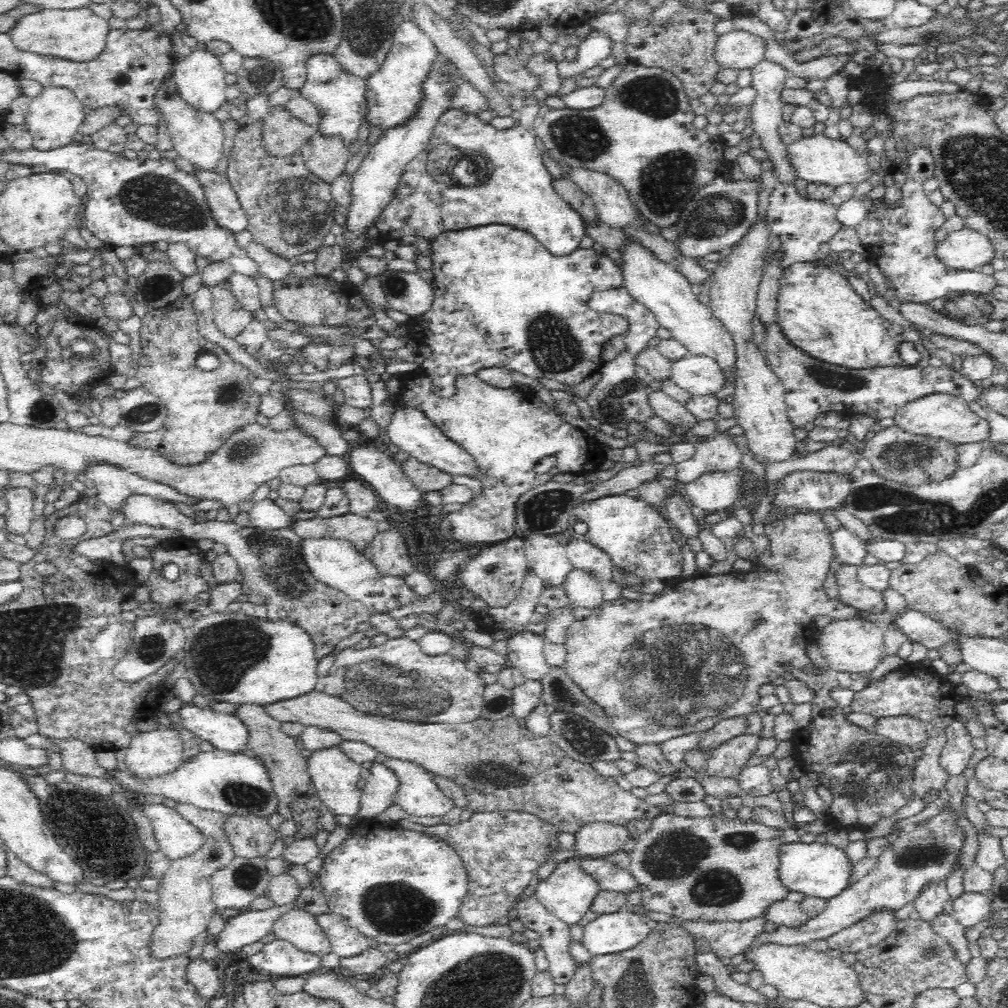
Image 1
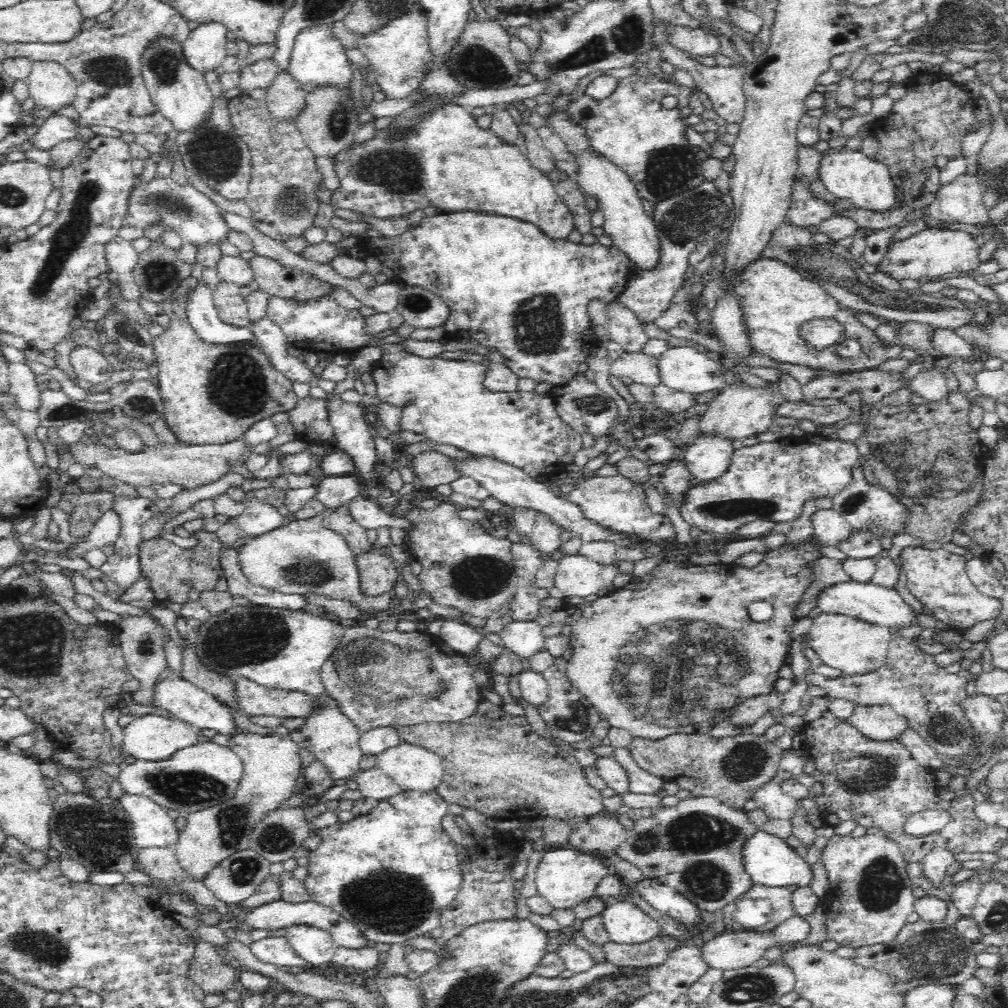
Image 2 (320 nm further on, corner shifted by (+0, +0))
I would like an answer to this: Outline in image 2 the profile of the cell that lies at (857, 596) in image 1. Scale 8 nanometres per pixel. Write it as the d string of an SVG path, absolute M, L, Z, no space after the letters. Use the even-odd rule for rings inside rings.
M821 557L811 570L813 570L815 582L809 586L800 605L795 609L795 615L798 619L808 617L809 612L817 608L817 598L822 593L838 587L840 584L853 581L843 570L843 562L838 559Z

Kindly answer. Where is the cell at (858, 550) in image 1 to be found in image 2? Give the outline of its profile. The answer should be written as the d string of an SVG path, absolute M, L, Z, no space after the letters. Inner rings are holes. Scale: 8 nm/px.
M818 510L812 516L813 535L818 537L822 546L838 546L853 536L854 528L848 522L846 516L837 510Z

